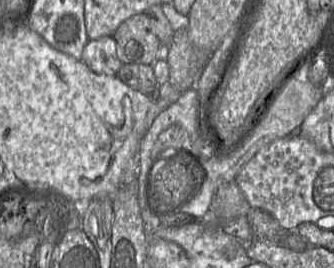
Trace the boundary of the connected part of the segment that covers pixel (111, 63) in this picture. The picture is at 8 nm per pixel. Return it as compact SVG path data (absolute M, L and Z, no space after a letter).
M112 36L89 40L80 59L96 73L116 76L122 62L116 54L116 42Z

